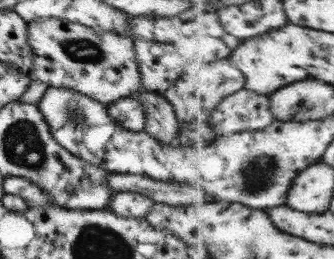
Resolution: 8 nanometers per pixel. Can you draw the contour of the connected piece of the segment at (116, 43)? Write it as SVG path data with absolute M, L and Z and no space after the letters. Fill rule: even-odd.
M47 18L27 22L27 40L35 55L33 79L40 79L49 87L77 91L107 105L143 89L134 40L130 37L111 31L97 31L65 18Z

